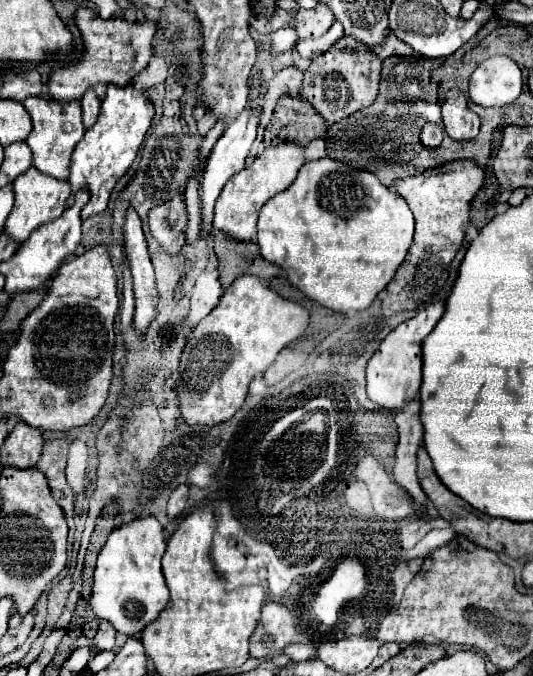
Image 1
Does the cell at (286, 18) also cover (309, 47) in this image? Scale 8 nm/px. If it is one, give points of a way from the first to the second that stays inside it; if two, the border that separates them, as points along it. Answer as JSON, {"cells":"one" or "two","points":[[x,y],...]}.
{"cells":"two","points":[[298,38],[321,38],[330,29],[330,27],[336,20]]}

